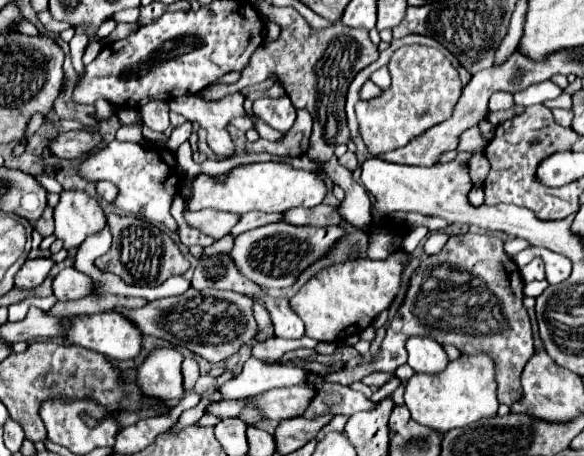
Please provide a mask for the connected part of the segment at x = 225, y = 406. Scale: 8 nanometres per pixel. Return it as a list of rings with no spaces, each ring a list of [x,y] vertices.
[[[233,399],[233,401],[213,401],[207,405],[205,413],[211,413],[215,417],[237,417],[241,415],[241,409],[243,409],[243,401],[245,399]]]

